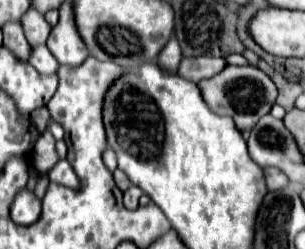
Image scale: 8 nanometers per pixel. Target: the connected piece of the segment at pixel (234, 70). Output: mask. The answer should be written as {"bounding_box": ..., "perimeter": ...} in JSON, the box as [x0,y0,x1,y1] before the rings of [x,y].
{"bounding_box":[197,64,277,132],"perimeter":[[[251,64],[225,66],[219,74],[215,74],[213,78],[201,80],[197,86],[199,86],[201,96],[203,96],[205,104],[209,106],[209,110],[219,116],[233,118],[239,132],[251,130],[259,122],[259,118],[269,114],[269,110],[277,98],[277,88],[275,88],[273,80],[265,72],[261,72],[259,68],[255,68]]]}

